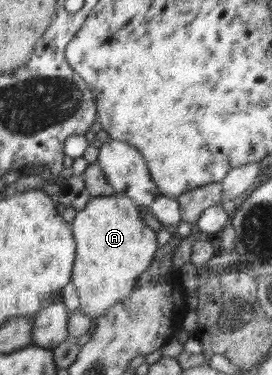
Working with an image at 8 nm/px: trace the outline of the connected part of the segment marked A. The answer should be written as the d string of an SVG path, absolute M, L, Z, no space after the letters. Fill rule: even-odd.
M124 194L98 196L92 198L84 209L77 212L74 222L70 225L76 247L71 280L76 285L79 297L78 309L94 319L104 315L113 305L134 291L138 276L148 269L155 251L160 246L156 241L157 233L140 218L137 206L134 200Z

